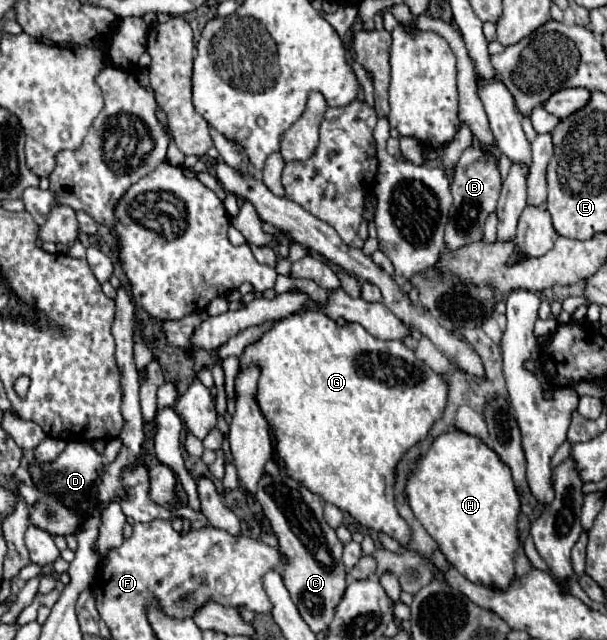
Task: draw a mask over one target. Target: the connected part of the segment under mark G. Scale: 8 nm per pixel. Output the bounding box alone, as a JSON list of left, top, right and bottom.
[240,312,446,548]

